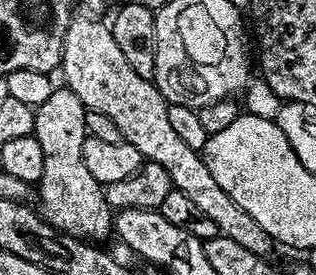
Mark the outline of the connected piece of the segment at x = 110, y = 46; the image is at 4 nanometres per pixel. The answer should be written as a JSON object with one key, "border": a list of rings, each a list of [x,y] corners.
{"border":[[[73,17],[66,28],[64,51],[60,57],[60,66],[64,70],[67,89],[82,100],[85,110],[102,112],[118,124],[124,141],[138,148],[141,159],[158,164],[168,173],[175,189],[186,192],[187,198],[196,205],[214,224],[218,224],[221,236],[232,238],[242,248],[261,256],[271,255],[274,239],[239,204],[234,204],[226,192],[218,185],[218,180],[204,163],[201,151],[187,146],[185,141],[174,132],[167,110],[170,103],[158,92],[152,78],[143,78],[130,68],[126,56],[118,49],[114,41],[111,25],[107,21],[91,22],[88,18]]]}

